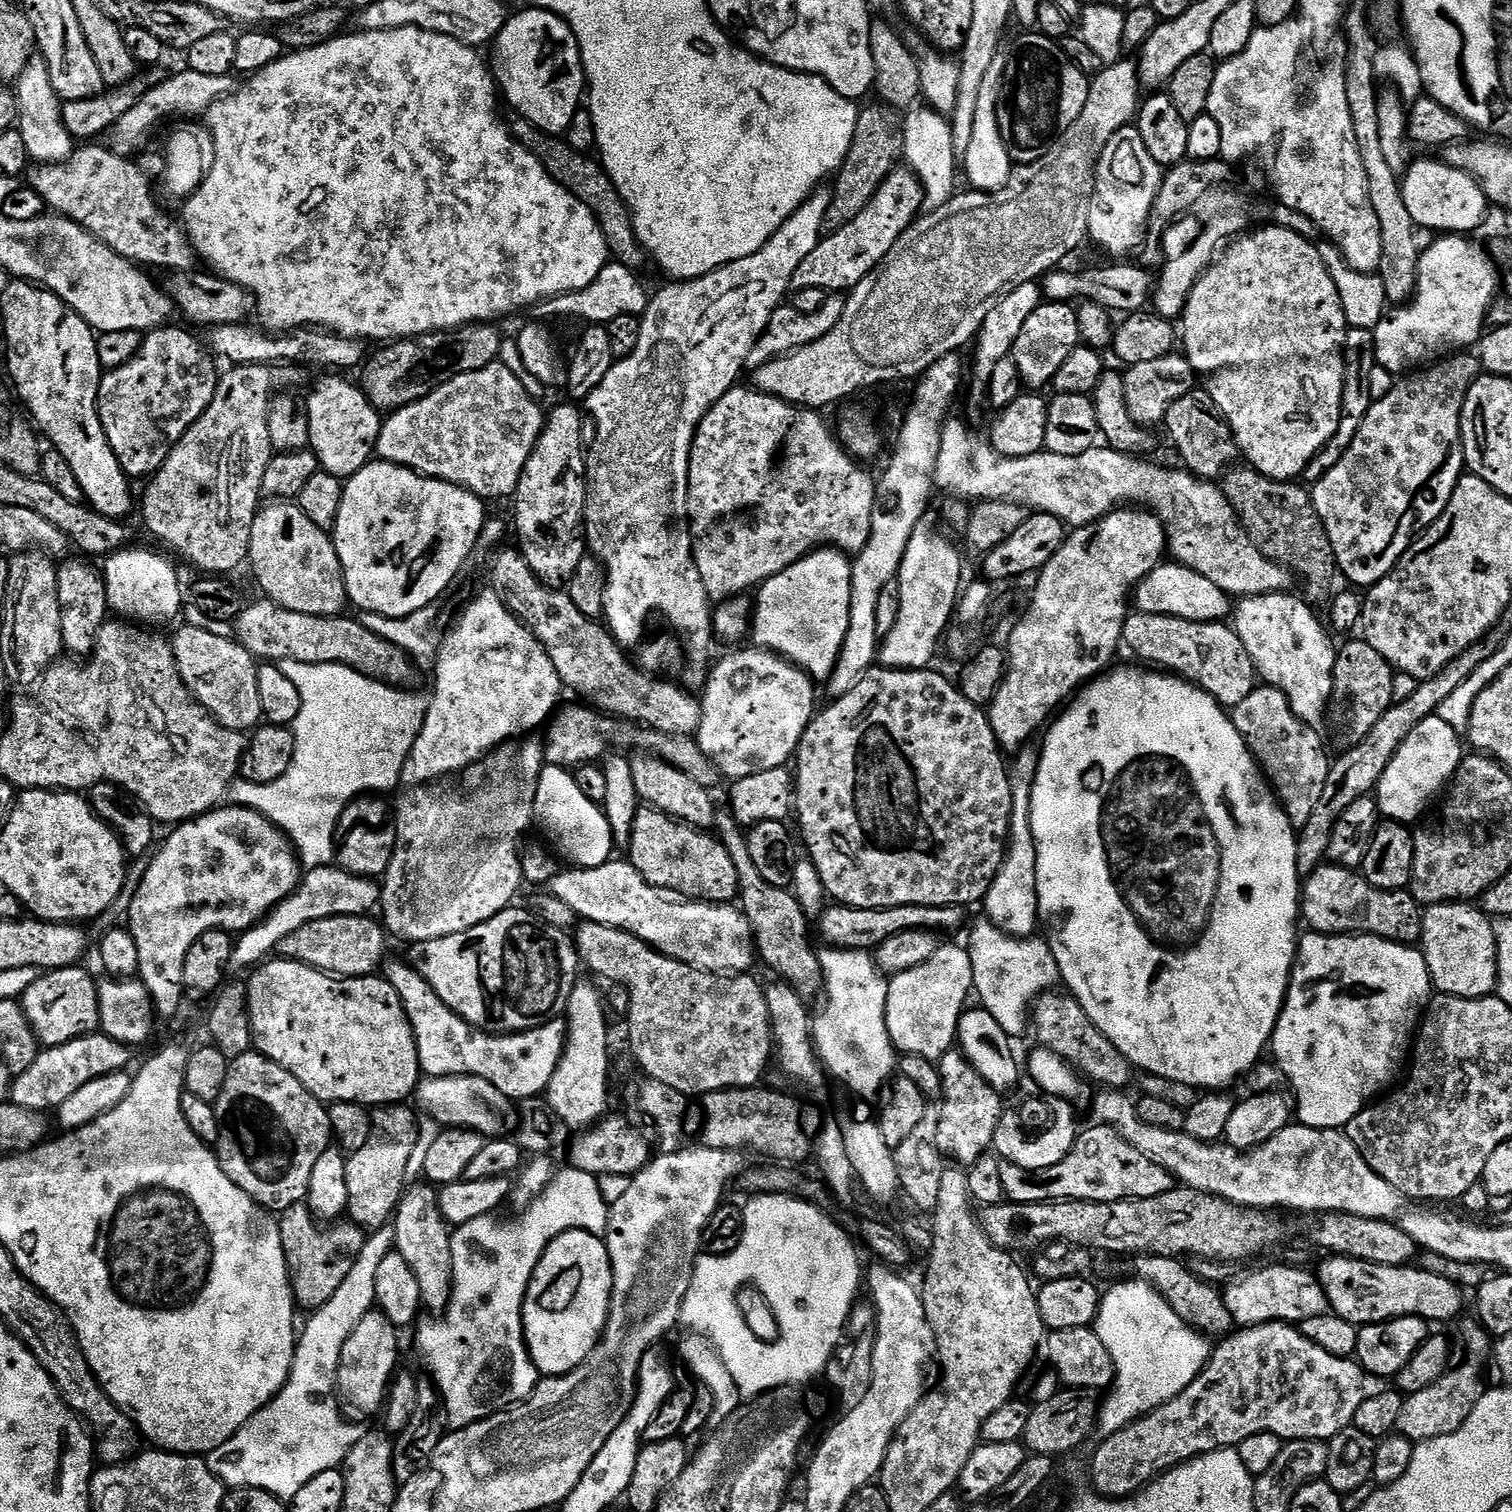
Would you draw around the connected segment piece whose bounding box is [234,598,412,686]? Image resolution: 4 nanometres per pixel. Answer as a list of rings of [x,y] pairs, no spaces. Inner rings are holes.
[[[259,598],[252,605],[241,607],[234,621],[235,641],[260,662],[291,662],[293,664],[345,664],[358,670],[372,680],[382,680],[393,686],[407,685],[412,676],[409,653],[397,644],[383,640],[359,620],[351,620],[348,614],[338,616],[315,616],[314,614],[294,614],[267,598]]]

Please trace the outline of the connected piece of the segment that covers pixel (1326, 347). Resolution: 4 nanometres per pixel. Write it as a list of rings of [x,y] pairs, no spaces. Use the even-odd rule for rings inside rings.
[[[1275,226],[1250,232],[1233,239],[1223,249],[1219,259],[1200,275],[1200,280],[1194,286],[1182,313],[1182,321],[1184,320],[1182,352],[1188,357],[1197,377],[1202,378],[1203,387],[1230,426],[1237,449],[1248,459],[1245,461],[1261,476],[1269,476],[1271,480],[1292,482],[1303,477],[1306,466],[1310,466],[1310,462],[1320,453],[1322,446],[1326,446],[1326,442],[1334,438],[1334,430],[1338,430],[1344,393],[1344,350],[1350,329],[1346,322],[1346,314],[1342,310],[1342,298],[1338,298],[1338,286],[1334,286],[1334,278],[1330,278],[1330,270],[1324,262],[1323,251],[1319,247],[1316,249],[1317,245],[1313,241],[1302,238],[1302,234],[1294,234],[1294,230]]]

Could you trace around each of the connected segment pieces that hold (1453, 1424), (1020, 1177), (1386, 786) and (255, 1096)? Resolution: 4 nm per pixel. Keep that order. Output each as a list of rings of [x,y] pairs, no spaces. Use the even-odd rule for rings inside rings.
[[[1473,1322],[1464,1328],[1464,1364],[1457,1363],[1426,1390],[1411,1393],[1405,1399],[1395,1431],[1411,1442],[1442,1438],[1462,1426],[1474,1410],[1478,1398],[1486,1391],[1486,1380],[1482,1369],[1490,1356],[1490,1336],[1479,1323]]]
[[[1096,1124],[1079,1133],[1076,1145],[1058,1162],[1042,1170],[1026,1170],[1004,1162],[999,1165],[1005,1197],[1014,1204],[1046,1204],[1053,1200],[1089,1200],[1118,1202],[1141,1200],[1166,1194],[1174,1186],[1174,1177],[1124,1140],[1107,1124]]]
[[[1438,714],[1418,722],[1418,726],[1410,730],[1406,742],[1402,742],[1400,749],[1392,755],[1392,761],[1376,786],[1375,802],[1381,817],[1384,820],[1397,820],[1400,824],[1415,825],[1415,820],[1427,810],[1428,803],[1449,787],[1466,755],[1466,748],[1463,747],[1461,733],[1446,726]]]
[[[253,1050],[229,1063],[226,1086],[222,1086],[222,1094],[218,1094],[214,1107],[220,1125],[214,1151],[230,1182],[237,1184],[255,1204],[276,1214],[301,1203],[308,1195],[314,1166],[332,1140],[325,1101],[314,1098],[314,1094],[310,1094],[294,1074]]]

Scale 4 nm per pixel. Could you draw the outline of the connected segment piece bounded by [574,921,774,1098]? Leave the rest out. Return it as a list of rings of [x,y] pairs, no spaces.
[[[581,921],[577,925],[574,932],[574,943],[583,965],[585,962],[596,975],[608,980],[607,983],[622,985],[629,990],[629,1010],[624,1020],[628,1030],[628,1042],[637,1064],[645,1071],[643,1073],[649,1079],[662,1082],[663,1085],[670,1086],[671,1089],[678,1090],[679,1093],[689,1098],[695,1098],[695,1096],[702,1098],[706,1093],[714,1093],[722,1089],[757,1087],[761,1083],[760,1078],[763,1076],[768,1060],[772,1058],[774,1052],[774,1037],[763,985],[759,985],[751,977],[752,975],[728,975],[698,970],[696,967],[678,962],[677,959],[670,959],[669,956],[662,955],[656,948],[650,947],[645,940],[630,934],[629,931],[592,921]]]

